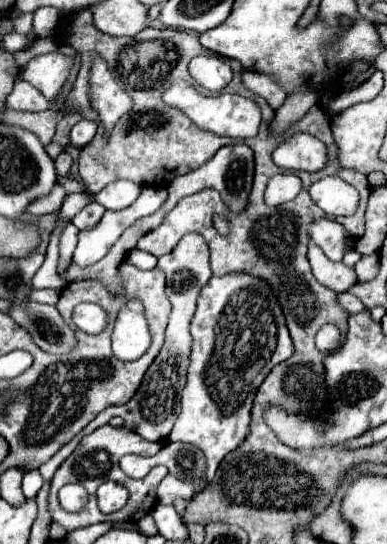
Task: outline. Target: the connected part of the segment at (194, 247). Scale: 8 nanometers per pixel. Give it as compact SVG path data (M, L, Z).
M184 235L170 253L158 257L158 267L166 273L166 287L172 287L172 313L170 313L170 321L168 321L168 327L166 327L164 347L160 349L160 353L154 359L154 363L148 367L140 389L136 391L136 395L126 405L108 407L106 411L98 413L72 441L68 441L66 445L62 445L52 459L48 459L44 465L40 465L40 473L42 473L42 477L46 481L52 479L54 471L76 449L76 445L80 443L80 439L84 435L88 435L94 429L102 427L114 415L122 417L124 419L124 425L130 431L142 435L148 441L166 439L168 433L172 431L172 425L174 425L176 417L180 415L180 397L182 397L182 389L186 385L186 371L188 371L188 363L190 363L190 347L192 347L190 321L192 321L194 311L196 311L196 299L200 295L200 289L206 285L206 281L212 275L210 265L208 265L208 245L206 245L204 237Z

